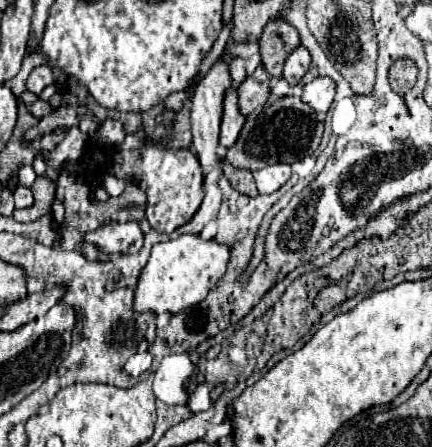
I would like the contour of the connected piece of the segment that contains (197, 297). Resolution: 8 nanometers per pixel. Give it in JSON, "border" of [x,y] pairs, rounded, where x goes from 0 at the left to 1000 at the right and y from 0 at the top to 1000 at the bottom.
{"border":[[[419,526],[410,535],[363,544],[322,620],[308,691],[322,700],[331,696],[414,700],[442,682],[475,673],[479,651],[488,651],[488,642],[521,615],[530,579],[535,579],[530,548],[502,544],[498,535],[475,539],[461,526]]]}

